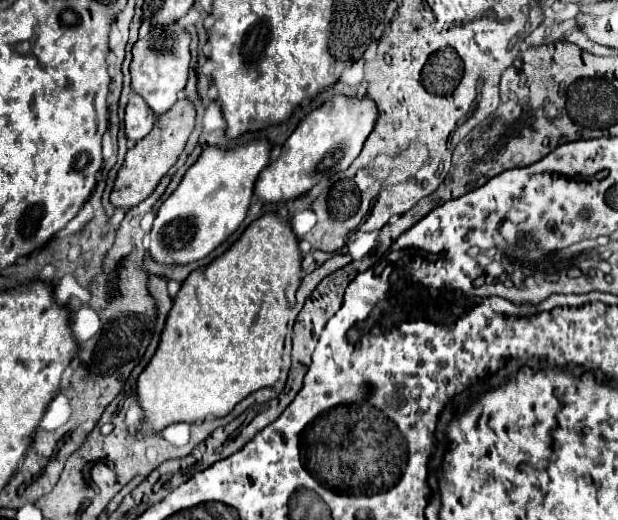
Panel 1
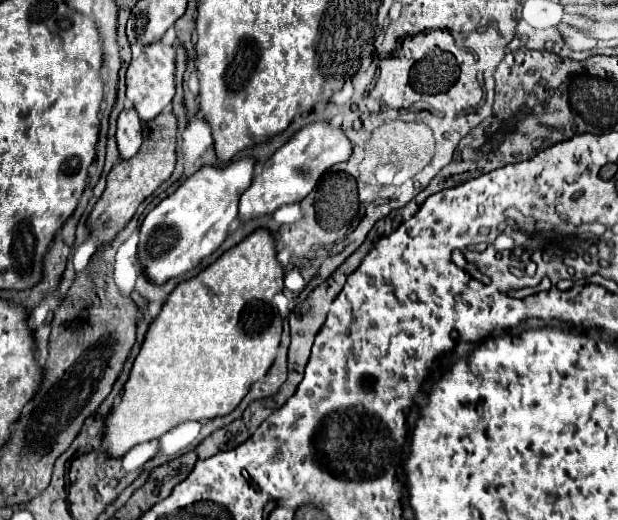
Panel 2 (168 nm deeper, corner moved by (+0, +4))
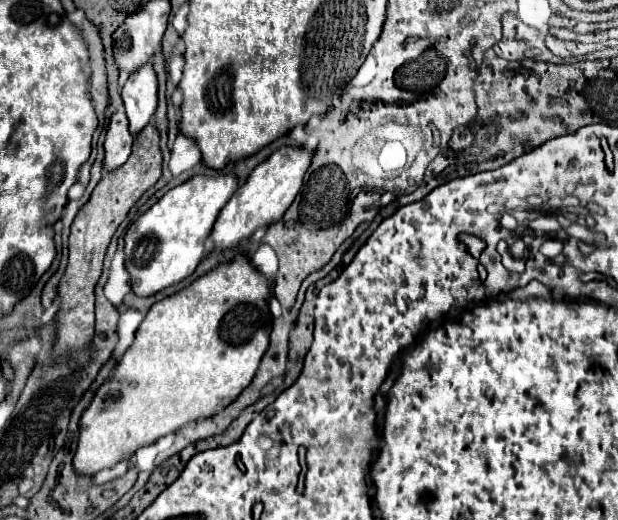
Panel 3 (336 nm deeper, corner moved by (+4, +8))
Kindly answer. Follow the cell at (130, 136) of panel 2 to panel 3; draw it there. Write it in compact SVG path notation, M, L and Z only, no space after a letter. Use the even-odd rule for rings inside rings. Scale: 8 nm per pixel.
M113 113L107 137L105 137L105 159L103 159L103 169L113 171L119 165L127 161L131 155L131 145L133 145L133 135L129 133L127 127L127 115L125 113Z

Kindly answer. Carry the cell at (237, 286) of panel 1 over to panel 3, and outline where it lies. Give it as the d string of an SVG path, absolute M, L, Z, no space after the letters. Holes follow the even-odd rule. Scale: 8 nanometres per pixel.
M237 255L231 263L225 263L225 265L219 265L215 267L213 271L205 273L203 277L199 277L195 283L191 283L189 287L185 287L183 291L171 295L171 297L165 297L163 301L157 301L153 303L153 307L147 311L143 323L139 325L137 333L135 333L135 341L133 345L125 351L125 355L121 357L121 361L117 363L113 375L109 377L109 381L105 385L101 385L95 395L93 395L93 401L89 403L89 407L83 411L81 419L79 419L79 443L77 443L77 451L75 451L75 457L73 457L73 467L77 471L77 475L87 475L87 477L93 477L95 473L99 473L101 469L111 469L115 467L119 461L123 459L129 459L137 449L145 447L145 445L151 445L155 443L157 439L169 435L169 433L175 433L177 429L181 429L185 423L189 421L197 421L197 419L207 419L207 417L213 417L217 415L219 411L223 411L227 405L231 405L239 395L241 391L251 383L257 367L259 367L259 361L261 357L265 355L267 347L269 347L269 333L271 333L271 323L273 323L273 317L271 317L271 311L269 311L269 285L265 281L265 277L251 267L249 259L245 255Z

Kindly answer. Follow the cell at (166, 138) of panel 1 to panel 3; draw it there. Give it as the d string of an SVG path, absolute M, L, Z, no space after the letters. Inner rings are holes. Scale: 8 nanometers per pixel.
M149 123L133 141L133 151L129 161L115 169L113 173L105 173L103 179L93 189L89 201L79 209L69 235L69 263L65 275L59 281L57 297L59 309L55 315L57 335L53 345L53 357L69 357L73 351L87 347L95 333L95 285L101 277L103 257L109 247L113 233L117 231L119 223L127 217L129 209L139 201L139 197L153 187L161 177L161 151L159 151L159 133Z

